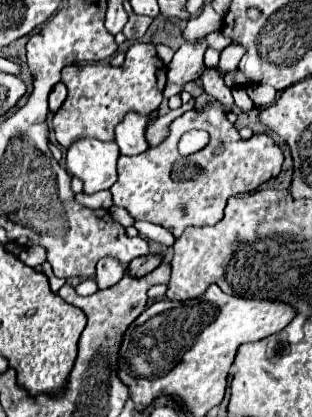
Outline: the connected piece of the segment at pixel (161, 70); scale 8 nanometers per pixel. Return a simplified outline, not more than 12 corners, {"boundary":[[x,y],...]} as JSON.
{"boundary":[[136,42],[122,66],[70,64],[56,140],[112,140],[162,102],[166,66]]}

